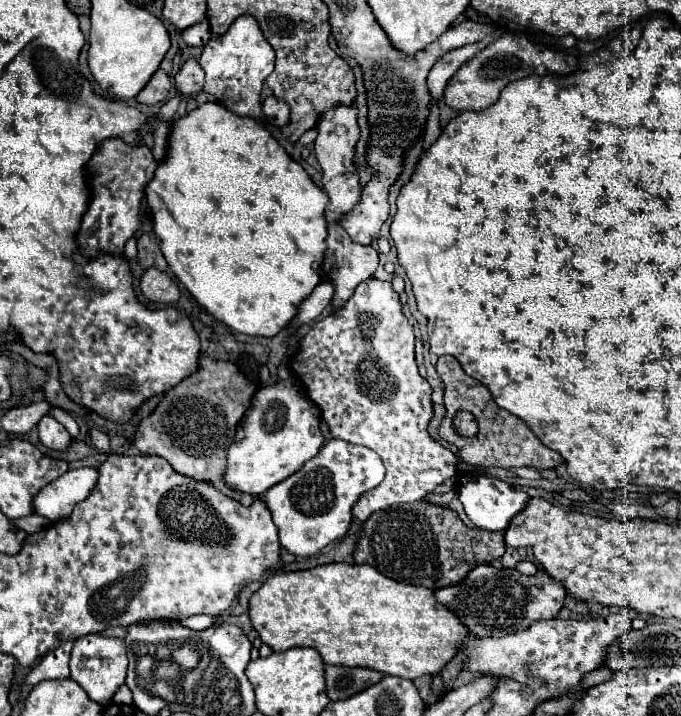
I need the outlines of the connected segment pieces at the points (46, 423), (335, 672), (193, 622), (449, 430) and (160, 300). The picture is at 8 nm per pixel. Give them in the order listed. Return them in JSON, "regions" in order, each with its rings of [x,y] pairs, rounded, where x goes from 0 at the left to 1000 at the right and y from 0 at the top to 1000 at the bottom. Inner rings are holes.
{"regions":[[[[68,578],[59,592],[56,592],[56,609],[59,609],[59,617],[70,626],[79,626],[79,628],[94,628],[100,620],[103,620],[103,606],[97,603],[97,598],[73,578]]],[[[479,930],[479,969],[485,978],[505,978],[555,955],[561,947],[561,939],[543,933]]],[[[280,860],[276,866],[267,866],[267,872],[279,880],[302,880],[314,872],[314,863],[308,863],[308,860]]],[[[646,497],[643,508],[640,508],[640,520],[646,525],[646,531],[652,534],[652,567],[655,567],[655,581],[649,587],[646,595],[646,606],[649,612],[655,612],[658,617],[664,617],[673,631],[675,640],[684,648],[693,651],[705,651],[705,654],[761,654],[761,651],[781,651],[781,654],[816,654],[819,648],[828,645],[828,640],[819,631],[811,631],[808,626],[802,626],[772,595],[764,584],[758,584],[755,578],[749,578],[746,573],[734,570],[725,559],[720,545],[711,536],[702,536],[696,528],[690,528],[675,506],[667,497]],[[684,573],[693,575],[699,589],[702,589],[702,606],[693,612],[675,609],[667,601],[667,581],[670,575]]],[[[214,377],[209,391],[206,391],[206,405],[209,411],[229,425],[247,425],[247,422],[258,422],[261,419],[261,399],[253,394],[253,388],[247,388],[247,383],[235,380],[235,377]]]]}

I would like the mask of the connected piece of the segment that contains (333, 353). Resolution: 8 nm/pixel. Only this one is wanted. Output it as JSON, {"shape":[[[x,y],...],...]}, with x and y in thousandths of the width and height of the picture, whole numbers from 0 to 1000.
{"shape":[[[552,388],[532,394],[496,439],[461,450],[452,466],[441,475],[441,489],[429,503],[429,514],[452,542],[452,553],[473,573],[476,589],[482,592],[482,598],[488,598],[488,612],[502,612],[508,617],[537,623],[549,628],[564,645],[567,668],[549,684],[532,690],[520,704],[520,729],[535,729],[546,715],[573,709],[576,704],[620,698],[643,676],[673,659],[673,640],[628,606],[628,592],[637,581],[631,559],[634,542],[614,520],[608,503],[608,464],[602,450],[590,439],[584,411],[576,405],[573,394]]]}

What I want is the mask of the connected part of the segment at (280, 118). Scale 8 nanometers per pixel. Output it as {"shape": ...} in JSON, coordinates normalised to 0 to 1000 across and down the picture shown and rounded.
{"shape":[[[394,134],[385,145],[385,154],[388,154],[391,168],[402,176],[417,176],[426,168],[426,154],[423,154],[420,142],[405,134]]]}

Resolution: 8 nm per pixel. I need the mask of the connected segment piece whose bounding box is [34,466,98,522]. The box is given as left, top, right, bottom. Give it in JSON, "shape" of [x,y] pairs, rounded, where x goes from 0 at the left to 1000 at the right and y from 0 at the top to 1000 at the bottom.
{"shape":[[[129,651],[103,656],[56,687],[56,696],[50,696],[50,709],[56,718],[68,721],[76,729],[82,729],[85,723],[97,723],[115,701],[132,693],[132,684],[141,670],[141,654]]]}

